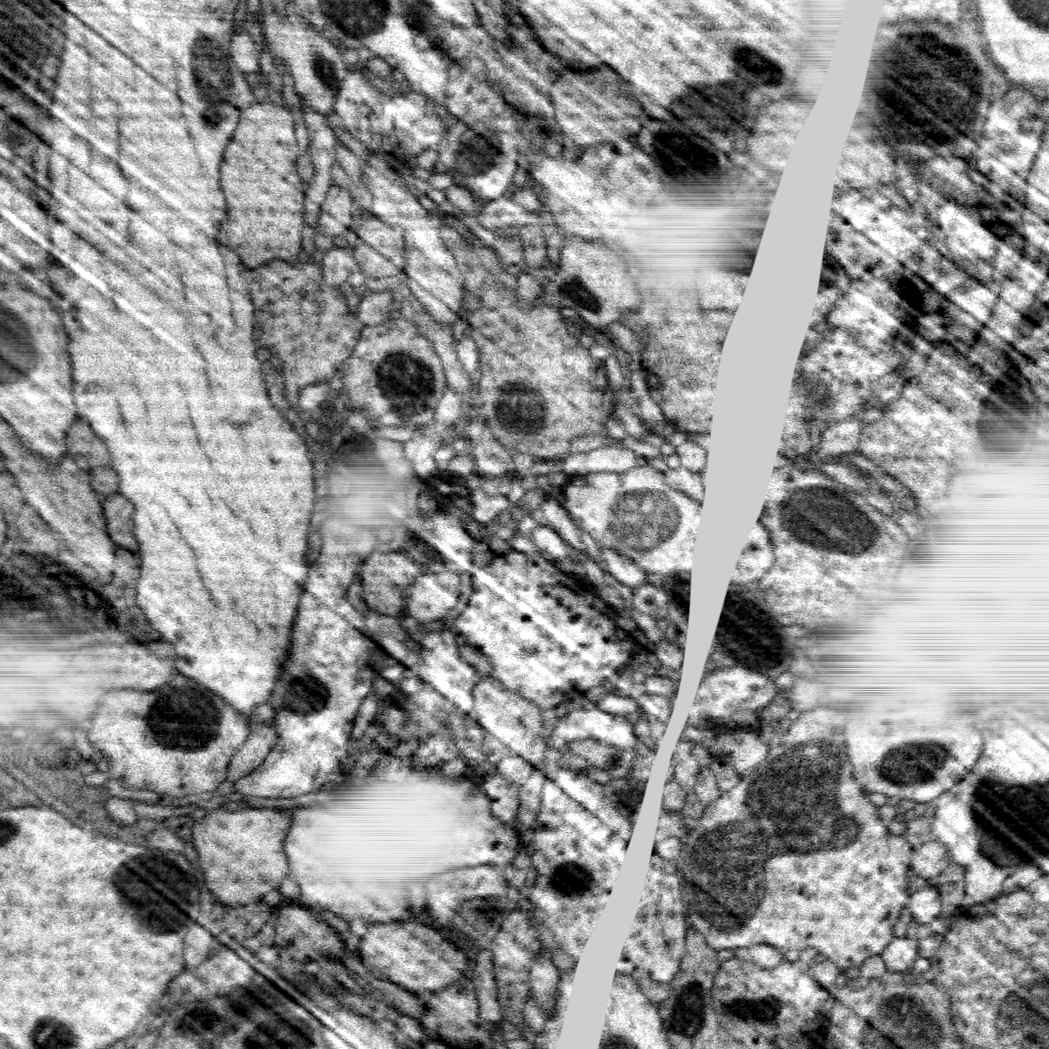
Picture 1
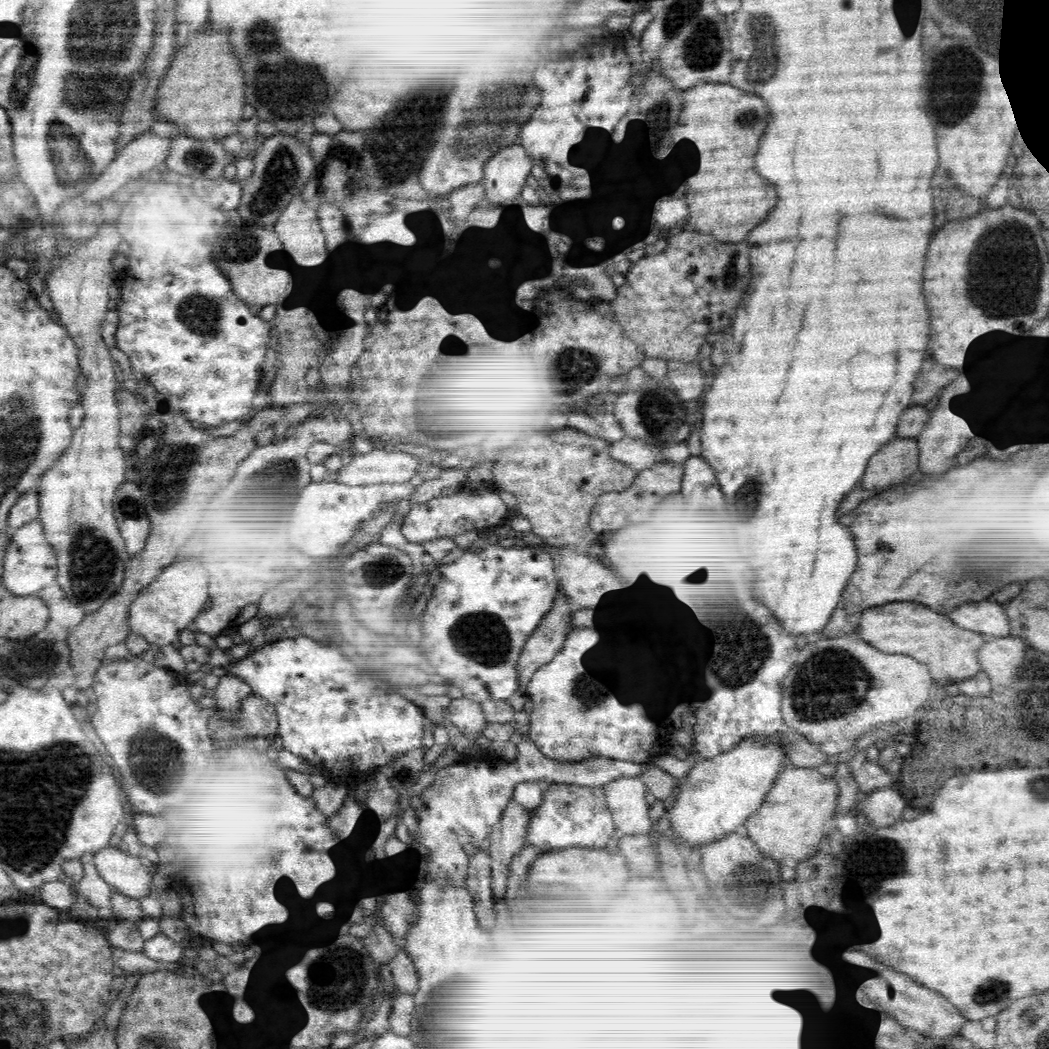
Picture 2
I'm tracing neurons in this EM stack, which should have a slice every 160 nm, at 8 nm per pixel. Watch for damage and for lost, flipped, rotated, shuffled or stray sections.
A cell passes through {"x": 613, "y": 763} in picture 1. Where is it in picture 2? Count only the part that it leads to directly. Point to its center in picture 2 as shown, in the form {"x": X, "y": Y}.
{"x": 467, "y": 716}

